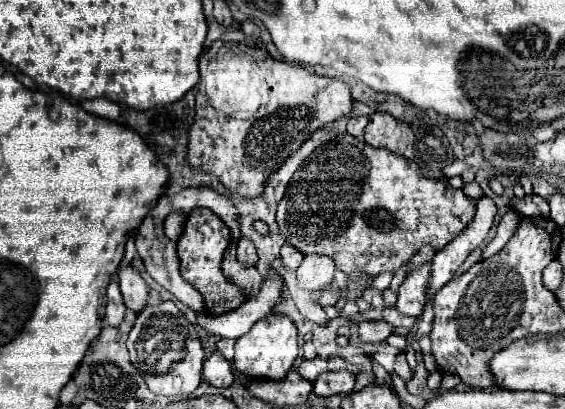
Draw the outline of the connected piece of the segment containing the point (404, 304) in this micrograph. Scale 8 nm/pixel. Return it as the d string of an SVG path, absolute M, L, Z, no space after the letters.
M424 264L420 268L416 268L414 272L410 272L406 276L406 280L400 284L398 288L398 302L396 302L396 310L404 316L420 316L422 308L426 304L426 282L430 276L430 264Z

